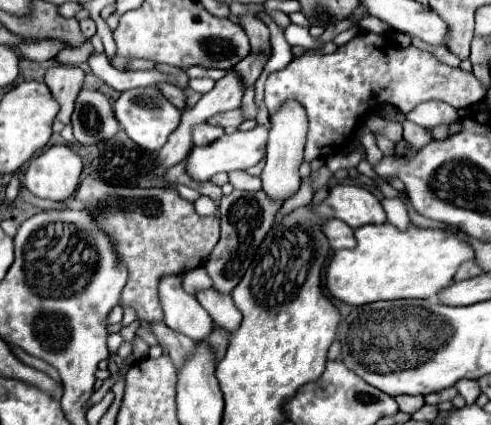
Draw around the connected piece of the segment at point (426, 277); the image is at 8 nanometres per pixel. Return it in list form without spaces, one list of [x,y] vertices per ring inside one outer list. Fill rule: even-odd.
[[[389,223],[363,225],[355,231],[355,239],[357,239],[355,249],[335,251],[335,255],[327,265],[325,277],[328,294],[355,307],[379,299],[429,299],[453,283],[453,277],[461,263],[473,259],[473,247],[453,227],[423,229],[417,225],[409,225],[405,231],[399,231]]]

